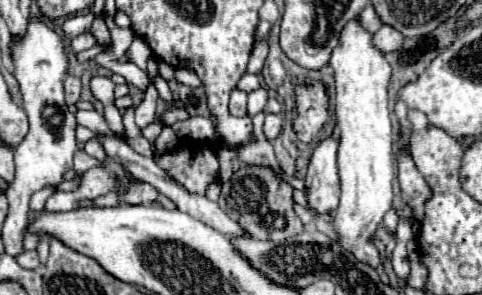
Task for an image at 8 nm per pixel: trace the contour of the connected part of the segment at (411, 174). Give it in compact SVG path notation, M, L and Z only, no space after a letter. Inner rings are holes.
M410 155L400 157L398 179L400 179L400 189L402 189L404 201L412 207L414 217L420 221L422 219L422 211L424 211L424 203L430 197L430 187L426 185L424 177L416 169L416 165L414 165Z

